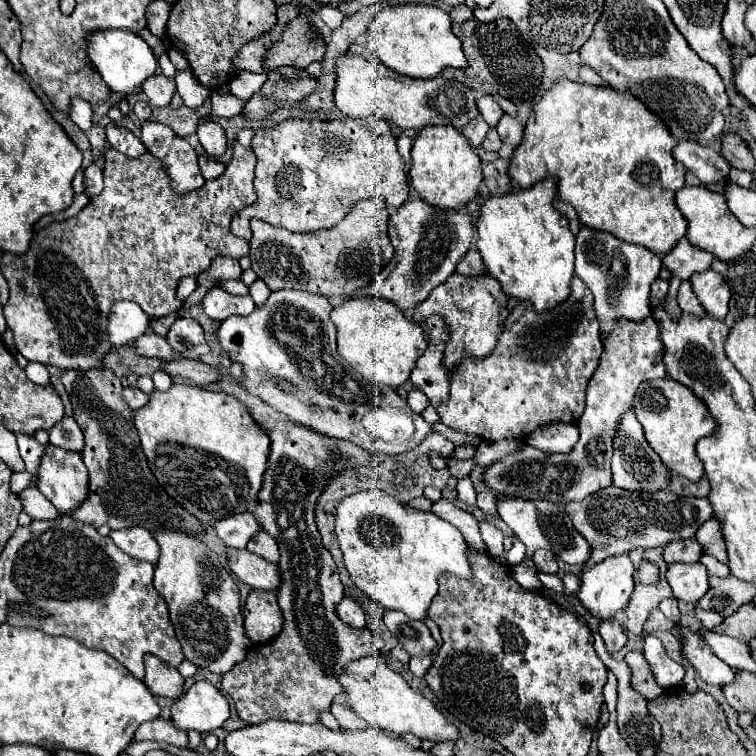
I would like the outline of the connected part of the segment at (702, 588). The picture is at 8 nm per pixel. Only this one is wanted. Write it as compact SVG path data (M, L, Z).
M702 562L696 564L670 564L666 572L674 598L698 604L708 590L708 572Z

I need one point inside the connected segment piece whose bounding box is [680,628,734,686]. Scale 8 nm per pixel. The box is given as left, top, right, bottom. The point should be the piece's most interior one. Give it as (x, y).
(712, 670)

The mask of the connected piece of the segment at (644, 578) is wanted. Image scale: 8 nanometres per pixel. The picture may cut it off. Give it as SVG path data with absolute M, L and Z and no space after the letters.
M640 560L638 572L636 572L636 582L638 584L656 584L660 576L658 564L650 564L650 560Z

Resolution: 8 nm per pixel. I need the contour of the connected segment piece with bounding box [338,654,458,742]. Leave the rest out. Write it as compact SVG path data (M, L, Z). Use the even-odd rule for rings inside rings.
M370 654L346 664L338 680L344 688L350 710L364 718L370 726L394 732L398 736L410 732L432 742L444 742L458 736L458 730L436 710L436 706L422 694L414 692L398 672L388 668L386 660L380 654Z

